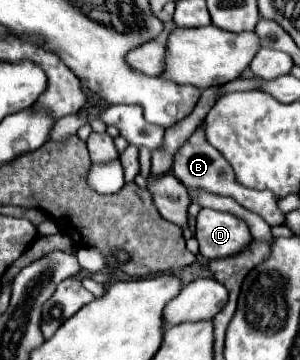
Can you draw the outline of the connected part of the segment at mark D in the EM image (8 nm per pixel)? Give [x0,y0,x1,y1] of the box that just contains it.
[195,208,253,260]

